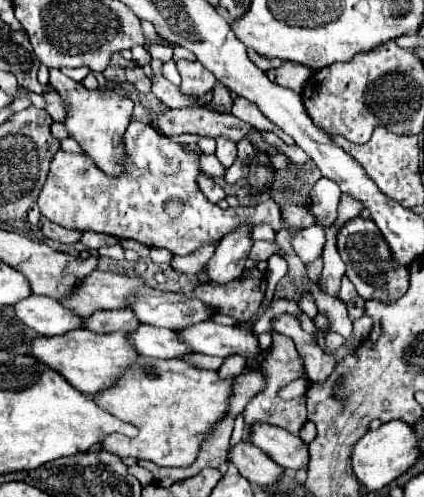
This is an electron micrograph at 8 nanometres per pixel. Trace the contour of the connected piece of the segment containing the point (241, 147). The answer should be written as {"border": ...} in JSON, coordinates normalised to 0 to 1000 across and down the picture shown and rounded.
{"border":[[[573,280],[559,290],[559,304],[561,318],[566,318],[583,332],[587,332],[604,314],[604,308],[597,306],[597,296],[585,280]]]}

